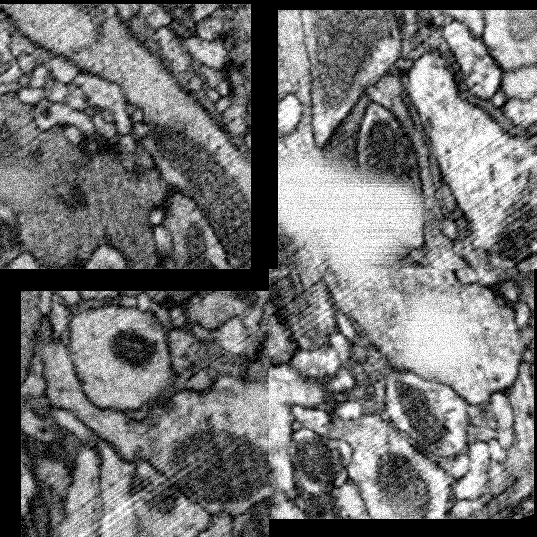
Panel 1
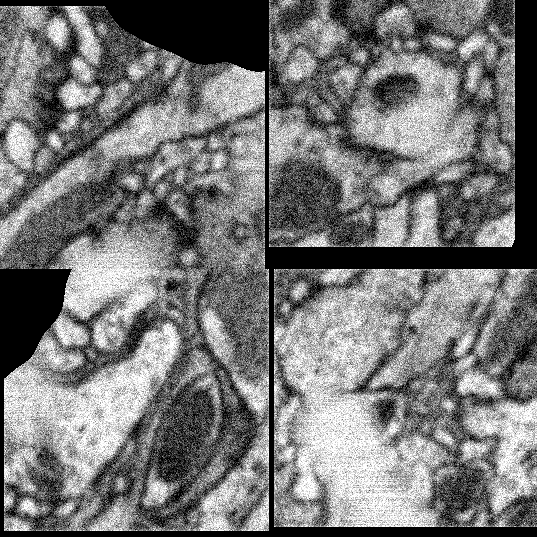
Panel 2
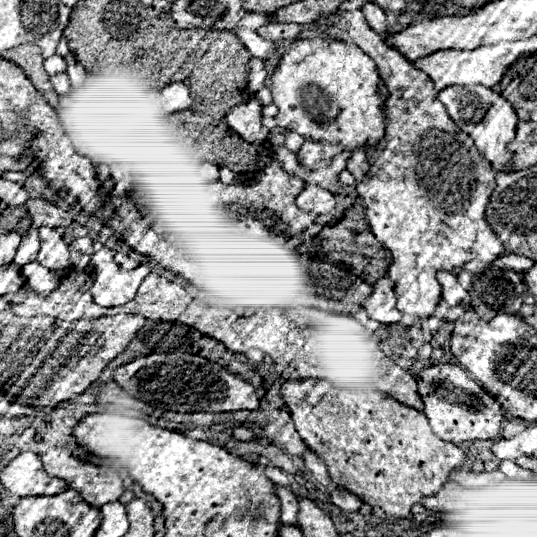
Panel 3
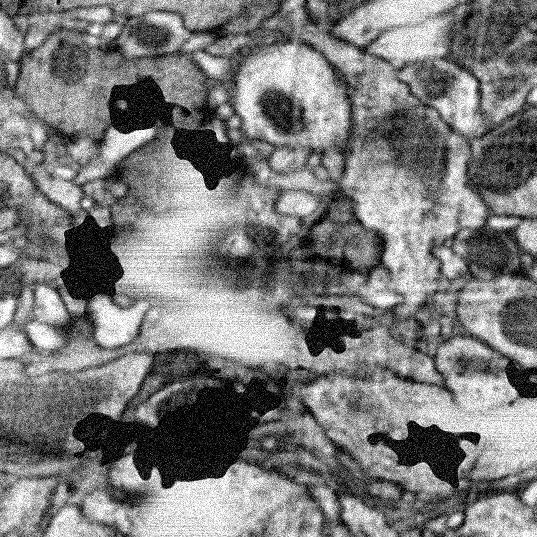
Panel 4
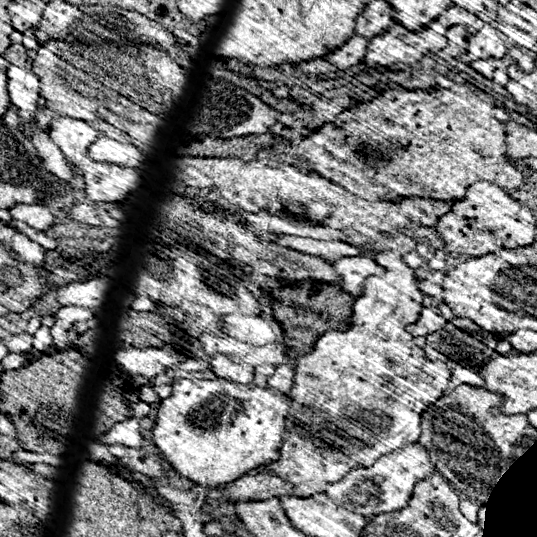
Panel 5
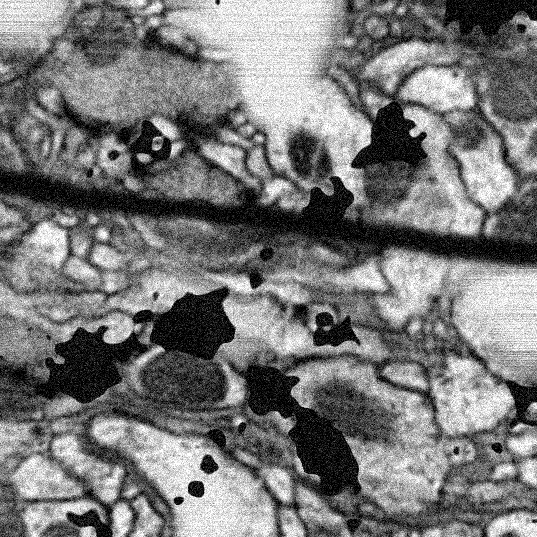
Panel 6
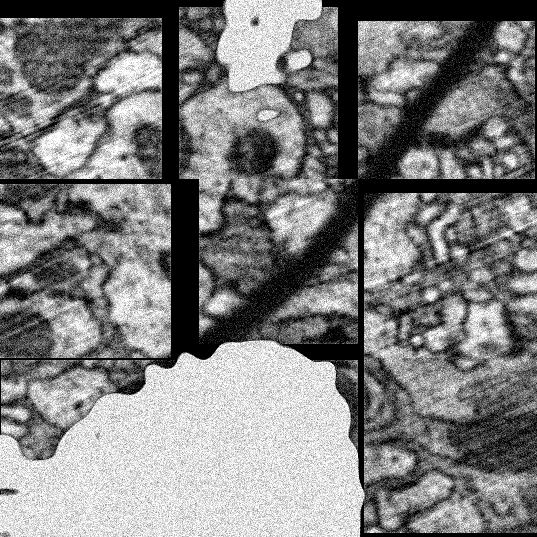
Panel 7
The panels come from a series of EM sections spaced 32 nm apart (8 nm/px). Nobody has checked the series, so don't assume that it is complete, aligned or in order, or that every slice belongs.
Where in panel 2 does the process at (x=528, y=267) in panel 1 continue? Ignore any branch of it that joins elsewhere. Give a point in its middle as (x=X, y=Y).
(x=26, y=506)

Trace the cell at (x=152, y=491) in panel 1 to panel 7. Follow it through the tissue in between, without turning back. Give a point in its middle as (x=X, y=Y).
(x=63, y=148)

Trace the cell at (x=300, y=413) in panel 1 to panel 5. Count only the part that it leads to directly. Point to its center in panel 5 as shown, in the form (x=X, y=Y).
(x=432, y=319)

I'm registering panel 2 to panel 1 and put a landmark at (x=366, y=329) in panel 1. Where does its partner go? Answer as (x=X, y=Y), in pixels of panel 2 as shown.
(x=437, y=350)

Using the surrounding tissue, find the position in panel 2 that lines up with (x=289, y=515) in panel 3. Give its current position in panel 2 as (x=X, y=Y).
(x=30, y=505)

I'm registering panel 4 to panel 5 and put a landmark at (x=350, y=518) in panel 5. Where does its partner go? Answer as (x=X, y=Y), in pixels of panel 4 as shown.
(x=431, y=53)

